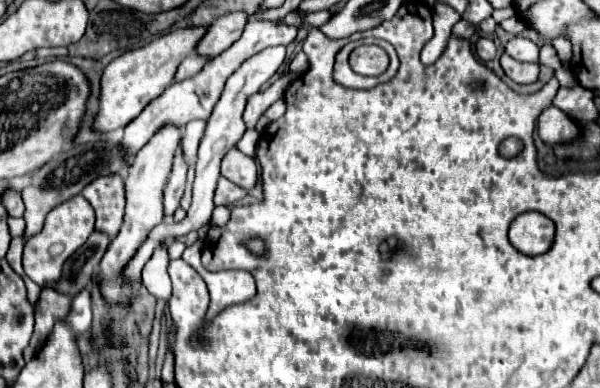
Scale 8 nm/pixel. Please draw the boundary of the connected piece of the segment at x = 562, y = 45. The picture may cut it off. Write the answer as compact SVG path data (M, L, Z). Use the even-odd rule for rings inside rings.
M558 36L552 40L552 46L560 58L560 62L566 66L566 56L572 56L572 42L568 36Z

